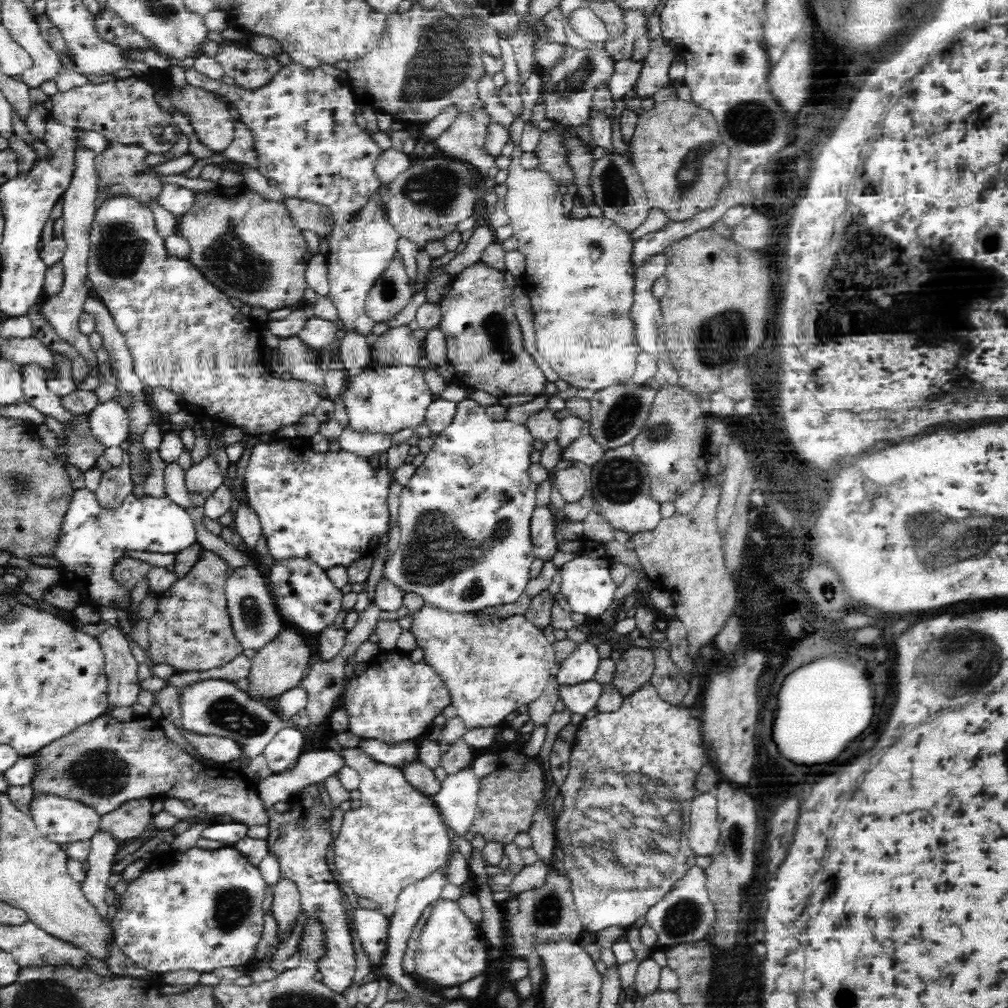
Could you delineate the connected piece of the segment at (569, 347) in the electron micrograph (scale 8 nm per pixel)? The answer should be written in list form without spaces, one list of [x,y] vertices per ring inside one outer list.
[[[516,118],[510,130],[514,141],[506,178],[506,211],[514,236],[518,239],[518,251],[525,258],[525,272],[521,278],[534,314],[536,351],[558,376],[580,390],[604,390],[630,378],[636,372],[636,358],[642,352],[636,338],[636,325],[632,320],[632,304],[635,293],[635,266],[632,259],[636,239],[608,218],[591,217],[572,219],[563,212],[563,194],[558,191],[554,179],[542,170],[524,170],[520,164],[520,150],[524,121]]]

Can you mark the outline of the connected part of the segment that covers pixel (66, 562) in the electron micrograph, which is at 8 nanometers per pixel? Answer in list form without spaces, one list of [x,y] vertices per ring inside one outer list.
[[[76,488],[69,495],[68,504],[55,538],[55,546],[49,551],[48,556],[39,560],[39,564],[56,566],[62,572],[59,584],[76,592],[79,606],[87,606],[96,611],[100,608],[120,610],[123,621],[128,618],[125,624],[130,624],[129,626],[134,628],[140,622],[140,605],[132,602],[132,596],[130,596],[132,591],[130,592],[124,584],[120,584],[114,578],[114,568],[118,560],[122,560],[126,554],[132,554],[132,552],[174,554],[190,546],[194,541],[196,541],[196,533],[193,520],[186,512],[186,508],[176,504],[168,495],[154,497],[144,493],[138,496],[130,492],[118,506],[108,507],[100,502],[96,492],[88,488],[80,488],[80,490]]]

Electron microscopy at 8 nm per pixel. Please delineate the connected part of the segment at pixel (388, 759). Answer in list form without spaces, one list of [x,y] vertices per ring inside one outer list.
[[[361,740],[357,748],[360,753],[366,753],[372,762],[400,770],[419,762],[419,749],[414,742],[388,746],[377,740]]]

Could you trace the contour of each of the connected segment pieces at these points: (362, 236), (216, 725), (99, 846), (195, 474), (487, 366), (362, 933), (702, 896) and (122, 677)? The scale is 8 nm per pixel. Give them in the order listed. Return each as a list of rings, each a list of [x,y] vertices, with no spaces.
[[[377,190],[371,202],[358,214],[355,221],[348,225],[335,226],[332,239],[326,240],[324,235],[318,238],[319,253],[327,258],[329,292],[327,296],[338,309],[340,322],[344,322],[344,330],[368,337],[368,334],[380,336],[389,327],[384,322],[375,323],[367,316],[365,300],[375,282],[389,268],[397,254],[400,236],[384,217],[384,211],[377,200]]]
[[[210,679],[194,687],[182,688],[181,692],[183,728],[200,735],[230,737],[238,741],[244,748],[242,759],[256,758],[282,728],[291,727],[291,720],[284,721],[267,705],[248,699],[245,692],[229,681]]]
[[[98,830],[90,839],[90,852],[86,881],[82,882],[82,890],[88,901],[96,907],[99,917],[110,925],[111,921],[107,914],[107,905],[104,896],[108,888],[106,883],[110,878],[110,869],[113,865],[114,854],[120,848],[118,841],[110,830]]]
[[[212,455],[206,456],[200,462],[192,464],[185,472],[185,484],[188,493],[200,494],[206,498],[223,484],[224,473],[220,471],[216,459]]]
[[[483,262],[471,265],[452,278],[448,294],[439,302],[441,319],[438,325],[447,338],[447,362],[452,364],[454,379],[466,388],[482,390],[505,402],[542,396],[548,384],[547,378],[524,349],[523,334],[514,313],[512,291],[505,282],[505,274]]]
[[[359,907],[353,909],[354,928],[360,944],[370,958],[369,973],[361,985],[375,980],[374,968],[382,962],[387,945],[387,928],[389,921],[377,908]]]
[[[700,866],[690,868],[688,872],[675,882],[660,902],[646,913],[646,922],[658,935],[657,948],[667,949],[682,944],[704,940],[715,922],[715,906],[712,904],[706,886],[706,875]]]
[[[114,626],[97,636],[105,660],[108,677],[108,707],[110,711],[132,707],[141,694],[136,670],[138,663],[131,653],[130,642]]]

